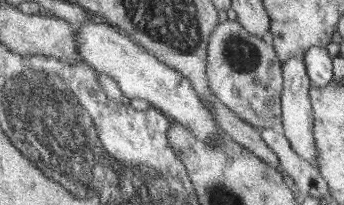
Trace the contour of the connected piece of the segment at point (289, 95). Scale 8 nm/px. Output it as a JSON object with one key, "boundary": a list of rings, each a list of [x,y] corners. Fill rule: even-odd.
{"boundary":[[[291,59],[283,62],[284,93],[282,94],[282,118],[284,121],[284,133],[289,139],[295,152],[305,161],[318,167],[317,142],[315,140],[315,118],[311,88],[314,86],[308,75],[308,69],[303,59]]]}

